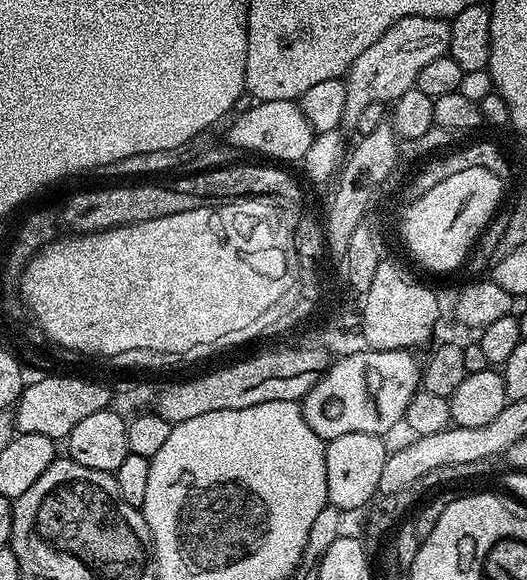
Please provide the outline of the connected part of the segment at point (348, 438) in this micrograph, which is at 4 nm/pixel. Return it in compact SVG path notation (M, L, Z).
M342 433L342 437L327 440L324 448L326 489L331 506L341 513L348 513L359 507L367 508L377 498L382 469L390 454L389 448L384 448L384 442L381 436L370 433Z

